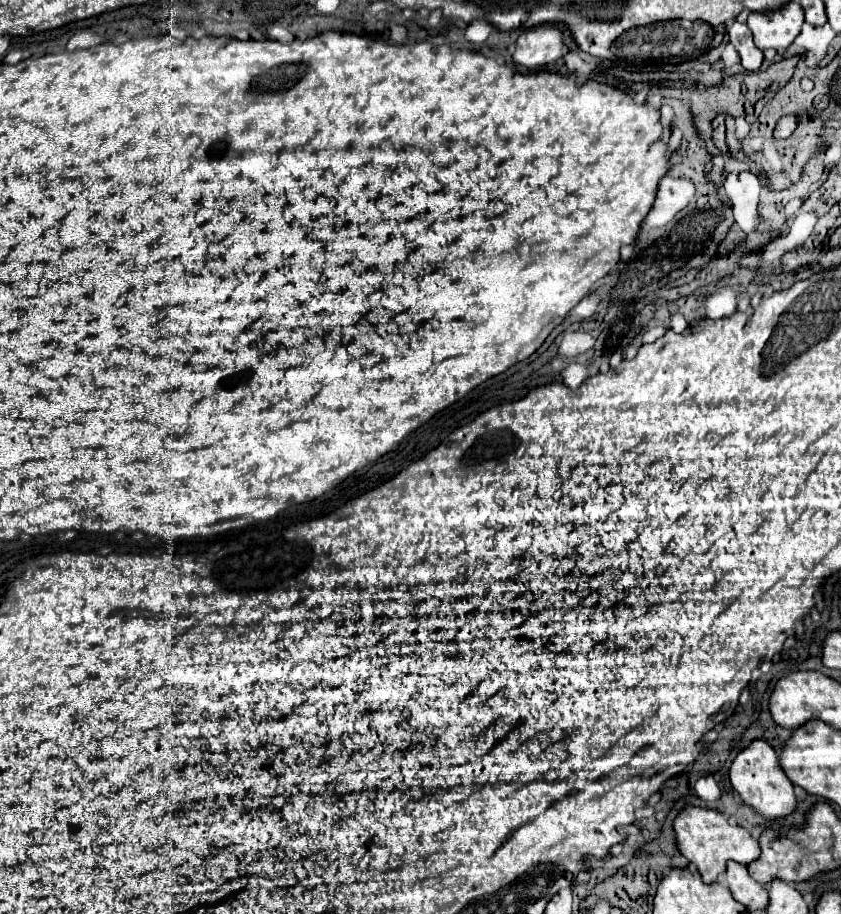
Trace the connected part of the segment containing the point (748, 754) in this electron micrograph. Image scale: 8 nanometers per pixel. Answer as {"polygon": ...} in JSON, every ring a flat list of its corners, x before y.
{"polygon":[[755,739,749,743,749,747,741,749,731,763,729,779,731,779,733,789,741,795,743,803,755,807,755,811,765,815,769,821,779,819,783,815,789,815,795,809,797,799,793,793,793,785,787,779,787,775,783,773,783,769,779,767,777,753,773,751,773,747,767,741]]}

